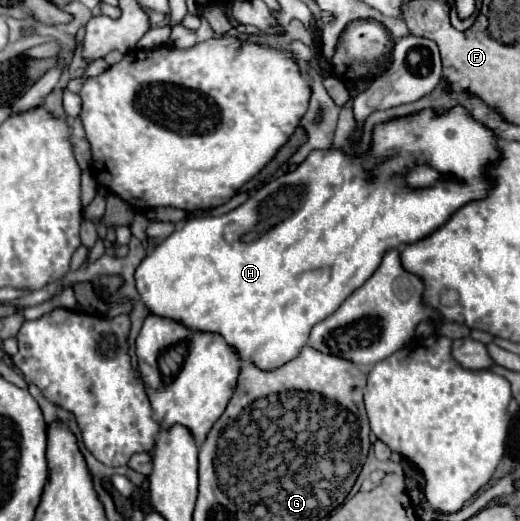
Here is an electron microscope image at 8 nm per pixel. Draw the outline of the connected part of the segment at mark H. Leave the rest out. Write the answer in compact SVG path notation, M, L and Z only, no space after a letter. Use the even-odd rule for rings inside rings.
M452 106L446 112L438 114L432 108L408 114L408 116L400 116L400 118L392 118L388 122L376 124L372 128L372 146L366 154L362 156L348 156L342 150L330 148L330 150L314 150L308 154L308 158L294 170L288 172L268 184L264 184L254 196L250 196L242 206L238 206L236 210L222 214L222 216L204 216L204 218L192 218L186 220L182 226L176 228L174 234L170 234L166 240L162 240L136 268L136 288L138 294L142 296L142 302L148 306L148 312L158 314L158 316L166 316L172 320L178 320L182 324L186 324L192 330L198 332L218 332L226 338L226 342L230 346L234 346L238 350L238 356L244 362L252 362L262 370L274 370L286 362L290 362L292 358L296 358L296 354L300 354L300 350L304 348L304 344L308 342L308 334L312 330L312 326L316 322L322 322L324 318L328 318L356 288L360 288L378 268L382 256L398 246L404 244L412 244L418 242L422 238L426 238L428 234L432 234L434 230L438 230L460 206L464 206L466 202L472 200L480 200L488 196L488 190L492 188L492 182L488 178L486 168L494 162L500 160L500 148L496 146L496 132L492 128L488 128L482 122L476 122L472 118L472 114L462 108L462 106ZM420 156L424 158L422 162L428 164L430 168L434 168L442 180L440 186L430 186L430 188L410 188L402 178L408 174L408 164L410 162L420 162Z

